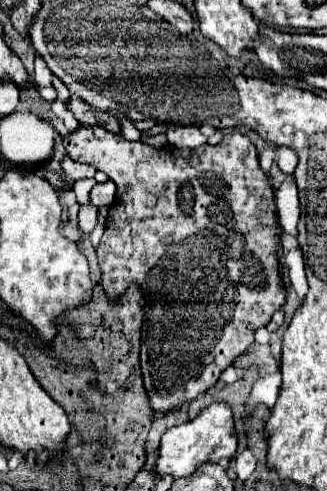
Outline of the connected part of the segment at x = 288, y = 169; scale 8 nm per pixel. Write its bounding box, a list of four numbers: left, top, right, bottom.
[278,148,298,174]

